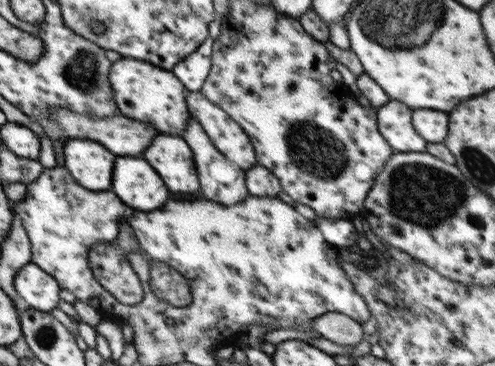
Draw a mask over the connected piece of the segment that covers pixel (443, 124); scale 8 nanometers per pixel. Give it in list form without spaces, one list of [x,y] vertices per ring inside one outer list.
[[[414,109],[412,123],[416,133],[428,143],[443,143],[448,135],[448,115],[436,110]]]

